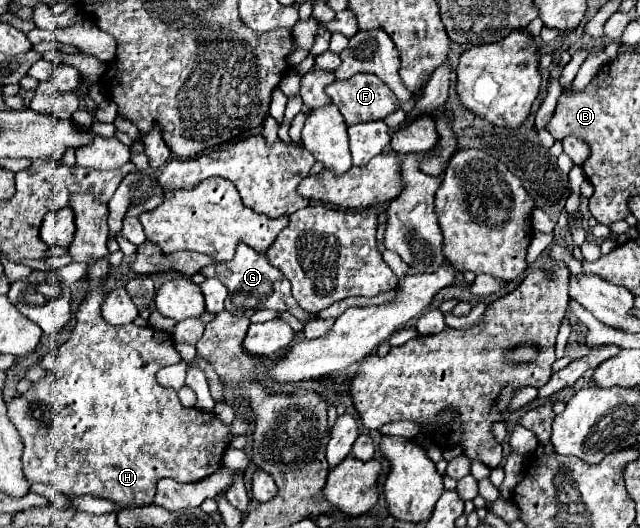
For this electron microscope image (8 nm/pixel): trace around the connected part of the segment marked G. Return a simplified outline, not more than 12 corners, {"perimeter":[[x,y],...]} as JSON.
{"perimeter":[[244,243],[200,273],[228,289],[226,311],[288,311],[310,323],[286,277]]}

